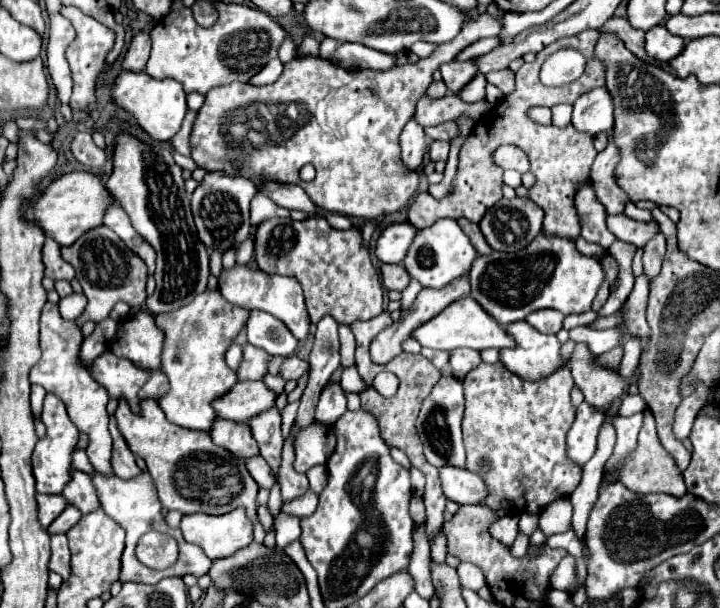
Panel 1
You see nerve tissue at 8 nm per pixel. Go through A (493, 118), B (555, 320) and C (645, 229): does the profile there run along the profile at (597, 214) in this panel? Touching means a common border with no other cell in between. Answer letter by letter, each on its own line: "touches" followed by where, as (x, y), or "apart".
A: touches (575, 207)
B: apart
C: touches (608, 228)

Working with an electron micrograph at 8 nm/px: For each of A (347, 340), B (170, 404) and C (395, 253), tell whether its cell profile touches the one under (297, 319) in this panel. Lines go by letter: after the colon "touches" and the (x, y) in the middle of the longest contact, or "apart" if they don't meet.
A: apart
B: touches (231, 303)
C: apart

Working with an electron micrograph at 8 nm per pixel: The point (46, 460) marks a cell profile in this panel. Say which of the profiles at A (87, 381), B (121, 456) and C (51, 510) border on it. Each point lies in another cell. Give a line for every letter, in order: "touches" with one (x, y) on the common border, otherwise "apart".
A: touches (65, 410)
B: apart
C: touches (48, 493)

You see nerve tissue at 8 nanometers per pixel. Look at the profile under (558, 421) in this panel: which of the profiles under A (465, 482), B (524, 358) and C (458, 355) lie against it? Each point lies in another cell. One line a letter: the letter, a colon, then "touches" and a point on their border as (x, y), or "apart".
A: touches (485, 487)
B: touches (525, 378)
C: touches (471, 370)

